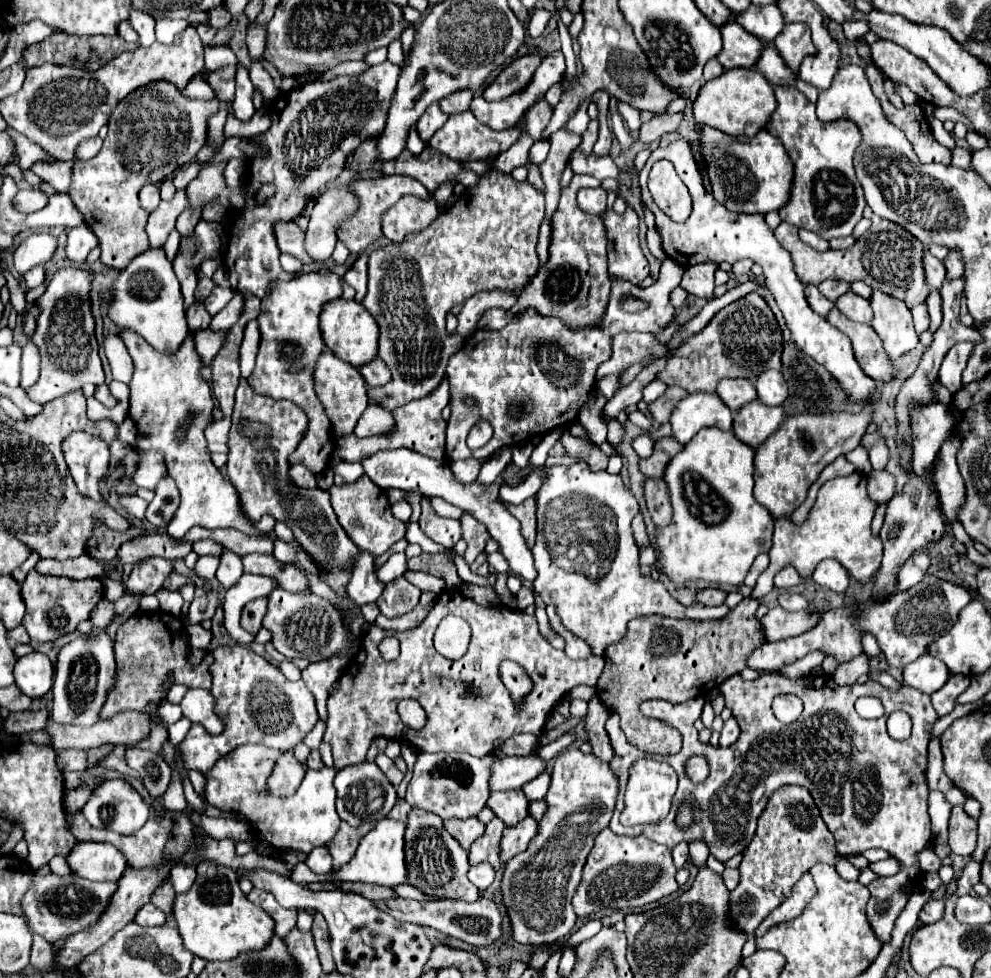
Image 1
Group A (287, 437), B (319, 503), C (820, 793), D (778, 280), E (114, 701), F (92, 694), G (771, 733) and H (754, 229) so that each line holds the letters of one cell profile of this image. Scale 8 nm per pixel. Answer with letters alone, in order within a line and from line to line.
A B
C G
D H
E
F

